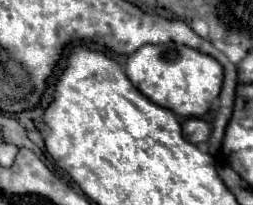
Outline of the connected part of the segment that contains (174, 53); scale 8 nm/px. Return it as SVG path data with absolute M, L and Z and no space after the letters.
M165 43L163 47L143 45L129 55L125 73L143 95L161 107L171 109L179 117L203 117L219 97L223 83L223 65L215 57L177 43Z

